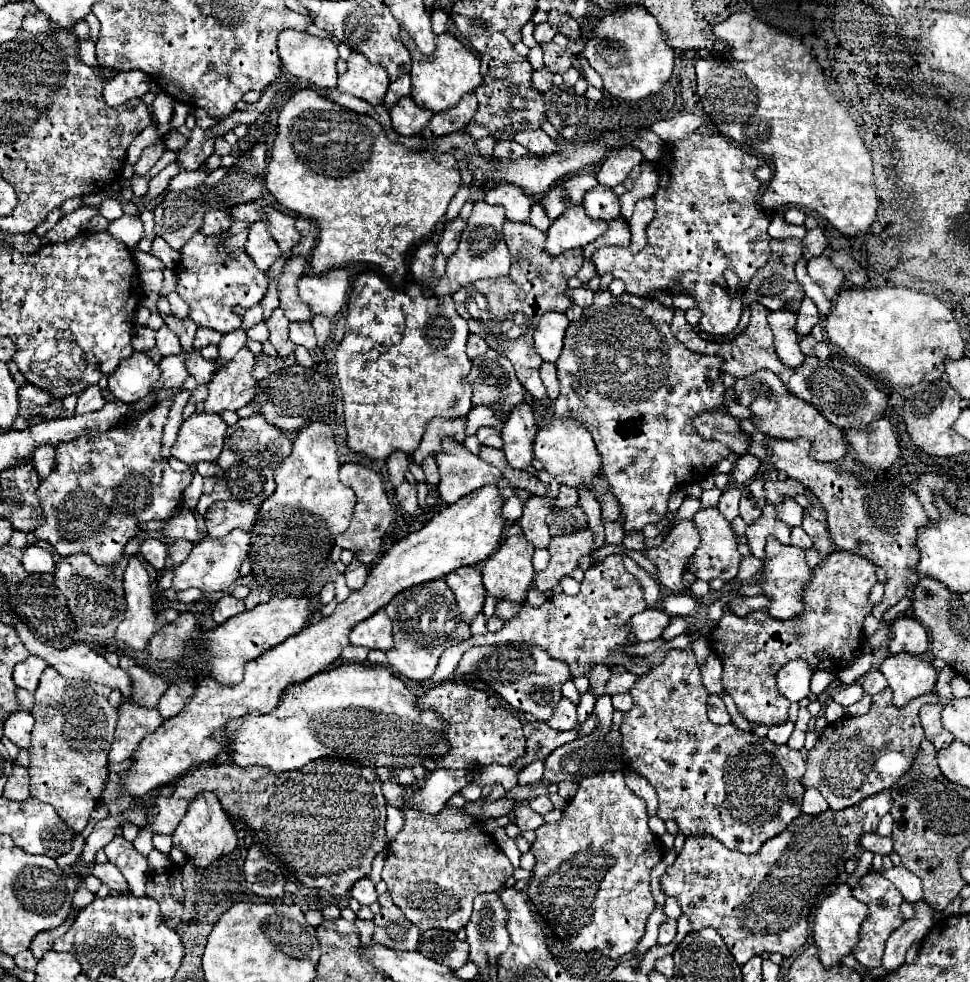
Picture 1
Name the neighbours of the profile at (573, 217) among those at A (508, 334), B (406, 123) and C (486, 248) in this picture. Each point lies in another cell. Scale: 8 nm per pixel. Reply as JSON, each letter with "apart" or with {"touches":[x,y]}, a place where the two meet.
{"A":{"touches":[560,253]},"B":"apart","C":"apart"}

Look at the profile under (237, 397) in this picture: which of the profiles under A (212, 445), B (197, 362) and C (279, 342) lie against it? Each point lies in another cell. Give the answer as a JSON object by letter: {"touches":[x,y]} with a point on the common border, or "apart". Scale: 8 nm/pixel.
{"A":{"touches":[212,413]},"B":{"touches":[211,377]},"C":"apart"}

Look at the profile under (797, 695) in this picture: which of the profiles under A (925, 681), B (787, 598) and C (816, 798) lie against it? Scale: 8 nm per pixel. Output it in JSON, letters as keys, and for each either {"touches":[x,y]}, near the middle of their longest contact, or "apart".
{"A":"apart","B":"apart","C":"apart"}

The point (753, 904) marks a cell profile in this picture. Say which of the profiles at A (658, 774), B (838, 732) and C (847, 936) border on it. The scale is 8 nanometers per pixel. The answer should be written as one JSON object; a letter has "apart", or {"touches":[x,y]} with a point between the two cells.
{"A":{"touches":[741,851]},"B":{"touches":[859,802]},"C":{"touches":[830,893]}}

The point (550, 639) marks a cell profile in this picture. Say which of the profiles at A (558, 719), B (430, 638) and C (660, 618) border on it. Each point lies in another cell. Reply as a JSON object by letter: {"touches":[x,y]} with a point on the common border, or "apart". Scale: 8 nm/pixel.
{"A":"apart","B":{"touches":[442,653]},"C":{"touches":[627,624]}}

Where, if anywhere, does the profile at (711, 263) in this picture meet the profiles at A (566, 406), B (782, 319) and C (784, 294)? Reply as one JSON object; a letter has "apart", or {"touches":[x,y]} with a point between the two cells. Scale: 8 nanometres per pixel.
{"A":{"touches":[635,294]},"B":"apart","C":{"touches":[763,264]}}

